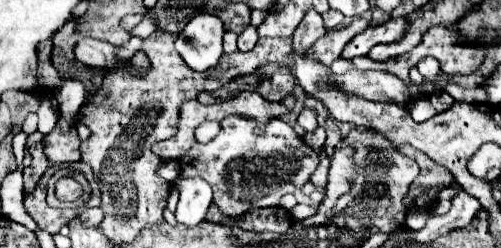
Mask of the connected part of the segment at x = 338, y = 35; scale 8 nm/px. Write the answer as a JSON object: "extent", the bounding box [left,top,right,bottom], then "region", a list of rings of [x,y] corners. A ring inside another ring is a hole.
{"extent":[306,18,368,66],"region":[[[354,18],[352,24],[346,26],[346,28],[330,30],[314,46],[310,46],[310,50],[306,50],[306,54],[314,54],[314,58],[318,58],[318,62],[330,66],[340,56],[340,52],[350,42],[350,38],[354,38],[360,32],[364,32],[366,26],[368,26],[366,18]]]}

